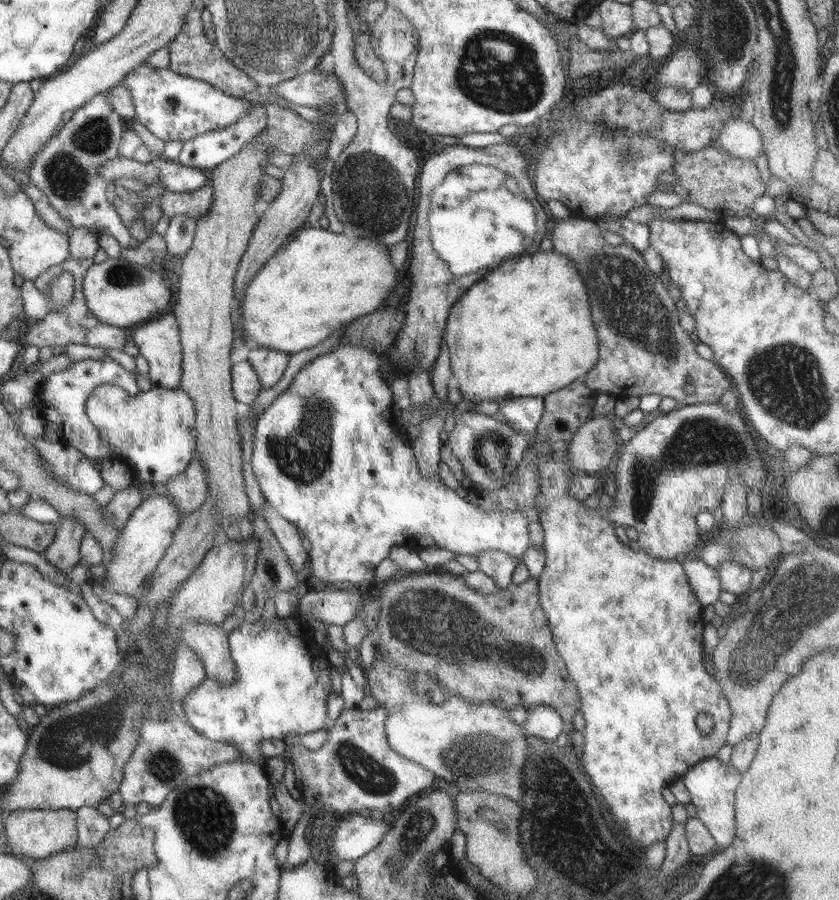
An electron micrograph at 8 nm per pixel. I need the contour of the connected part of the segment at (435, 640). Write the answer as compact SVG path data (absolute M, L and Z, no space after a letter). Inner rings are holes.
M408 573L404 576L399 576L397 581L384 585L380 590L380 595L376 596L375 600L379 602L379 615L376 620L377 626L375 630L378 653L386 657L391 662L391 665L404 667L411 675L417 674L420 671L427 672L433 679L440 683L446 694L460 695L469 702L481 703L492 701L507 710L515 708L515 706L523 706L531 709L536 706L546 705L554 707L566 723L570 723L572 717L576 714L576 710L580 709L581 698L578 689L572 677L568 674L563 658L556 650L551 626L548 624L547 618L540 606L538 578L530 577L526 582L511 584L504 590L496 589L491 595L482 595L472 590L466 584L462 575L454 575L452 573L442 575L415 573L414 575L409 575Z

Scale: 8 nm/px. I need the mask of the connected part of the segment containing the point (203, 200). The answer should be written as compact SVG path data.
M210 184L186 193L164 191L159 195L160 210L170 219L187 214L196 224L211 209L213 195L214 190Z

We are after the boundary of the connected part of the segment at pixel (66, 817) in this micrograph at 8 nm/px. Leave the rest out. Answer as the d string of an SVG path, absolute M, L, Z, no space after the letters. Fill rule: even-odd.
M16 810L4 815L4 832L13 854L28 855L34 860L44 860L53 854L70 849L76 842L76 812L62 810Z

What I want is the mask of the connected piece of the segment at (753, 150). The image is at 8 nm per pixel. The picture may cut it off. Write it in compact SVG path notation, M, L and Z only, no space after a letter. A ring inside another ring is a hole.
M737 116L725 122L719 137L711 142L711 146L718 146L734 158L757 162L763 151L762 133L750 121Z

